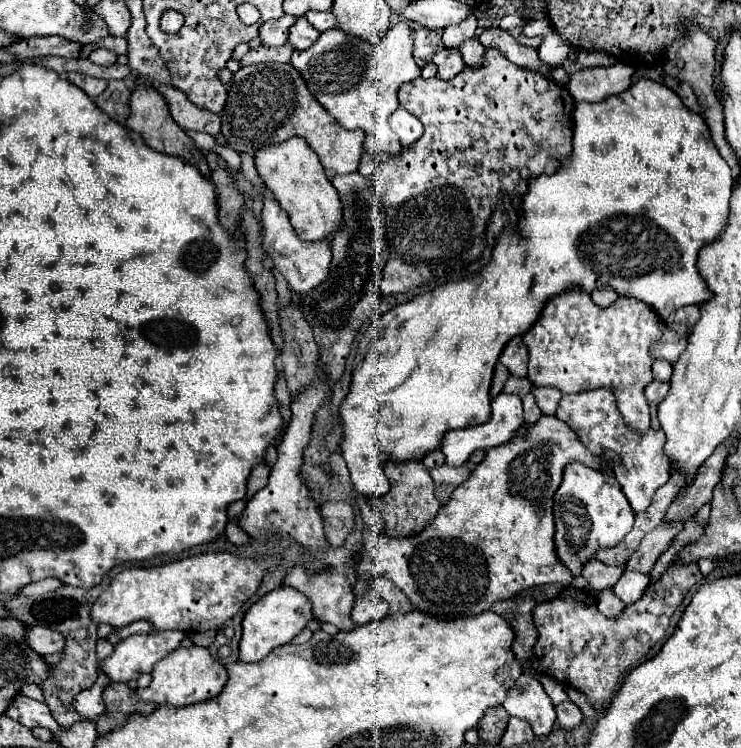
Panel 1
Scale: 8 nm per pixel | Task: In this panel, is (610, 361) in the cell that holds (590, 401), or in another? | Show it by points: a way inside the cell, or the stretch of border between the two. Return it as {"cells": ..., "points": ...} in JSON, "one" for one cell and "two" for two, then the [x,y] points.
{"cells":"two","points":[[563,395],[577,394],[586,390],[590,391],[603,387],[605,389],[613,389],[615,391],[615,401],[624,420],[631,429],[637,430]]}

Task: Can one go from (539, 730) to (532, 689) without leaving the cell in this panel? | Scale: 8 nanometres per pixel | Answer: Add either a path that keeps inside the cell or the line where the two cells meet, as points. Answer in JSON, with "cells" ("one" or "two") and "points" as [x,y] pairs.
{"cells":"one","points":[[546,728],[539,692]]}

